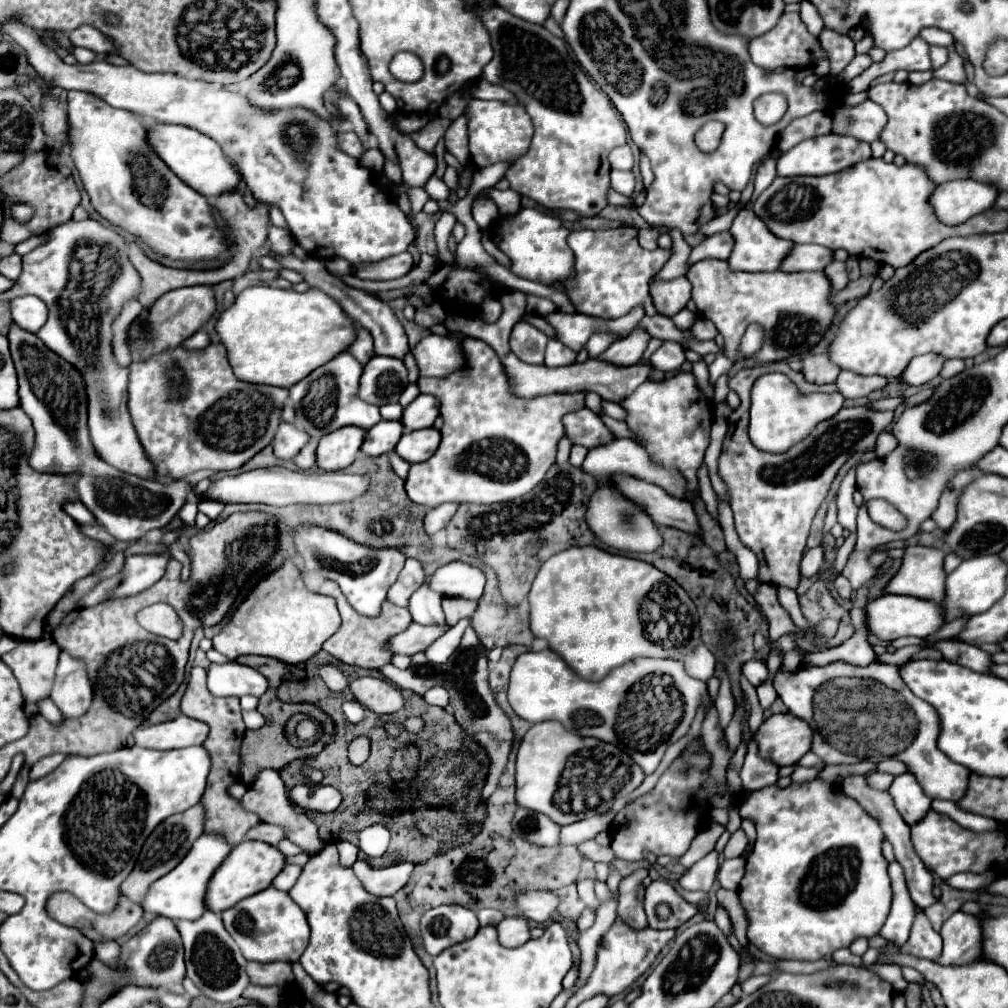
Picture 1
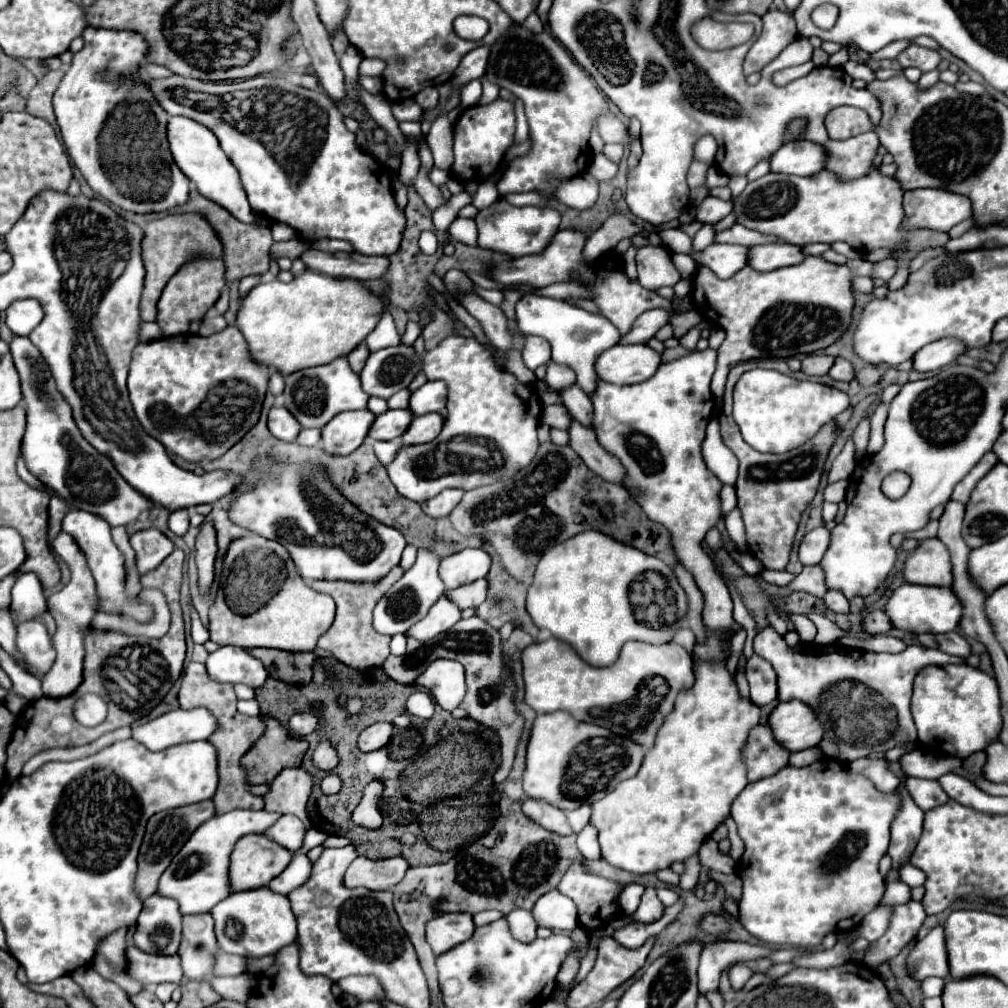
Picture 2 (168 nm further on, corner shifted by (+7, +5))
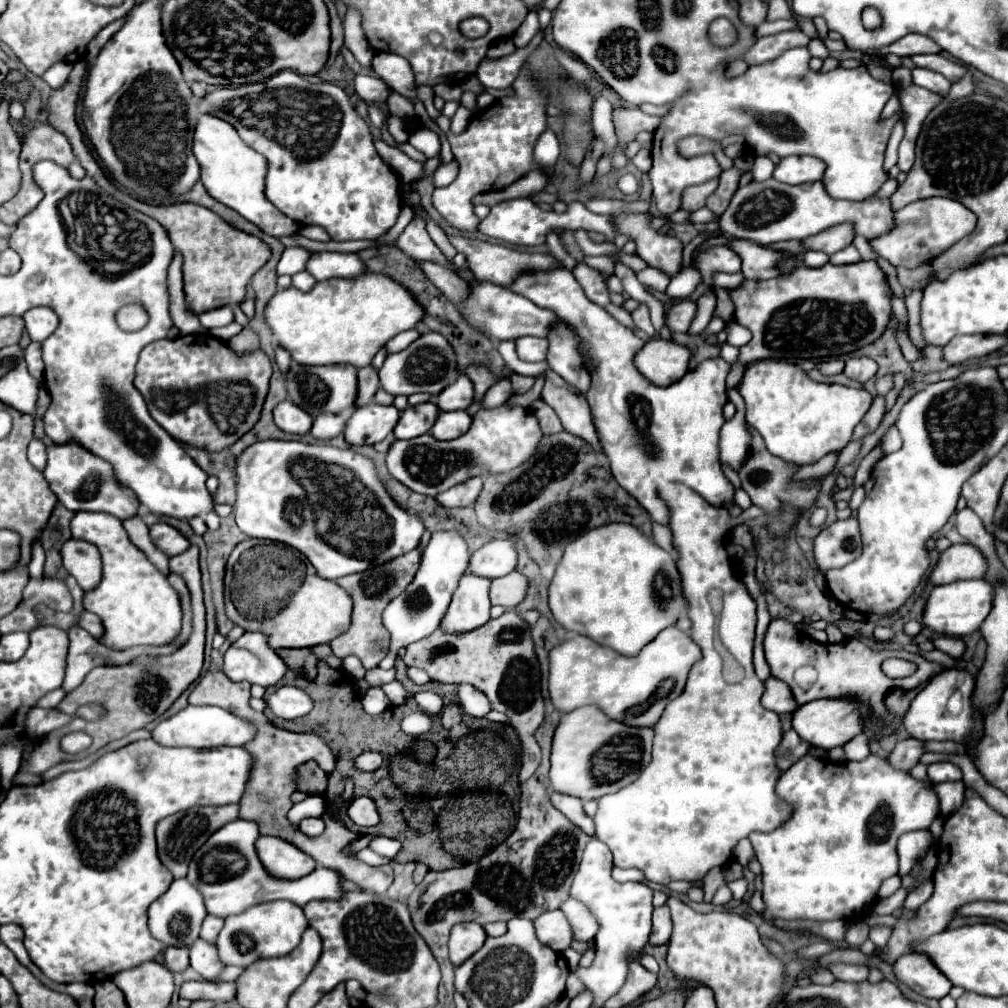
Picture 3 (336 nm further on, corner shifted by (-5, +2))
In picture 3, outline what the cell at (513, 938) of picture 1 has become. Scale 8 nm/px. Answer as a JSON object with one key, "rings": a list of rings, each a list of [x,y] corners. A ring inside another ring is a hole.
{"rings":[[[560,910],[544,912],[532,922],[536,928],[536,936],[538,936],[538,940],[542,940],[542,944],[554,948],[556,952],[562,952],[564,948],[570,946],[572,932],[570,932],[568,920],[564,918],[564,914]]]}

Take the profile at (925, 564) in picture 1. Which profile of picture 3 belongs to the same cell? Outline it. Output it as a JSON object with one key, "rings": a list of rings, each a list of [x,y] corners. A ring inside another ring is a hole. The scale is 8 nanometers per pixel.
{"rings":[[[952,544],[946,548],[934,570],[930,572],[932,584],[950,584],[958,580],[976,580],[986,572],[984,556],[972,544]]]}

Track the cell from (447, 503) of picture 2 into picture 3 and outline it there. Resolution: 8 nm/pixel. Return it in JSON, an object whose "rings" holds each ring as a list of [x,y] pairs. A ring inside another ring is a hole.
{"rings":[[[470,478],[464,484],[458,484],[454,488],[450,488],[448,492],[442,492],[436,496],[438,504],[442,504],[444,508],[466,508],[470,506],[478,494],[482,490],[482,478]]]}

